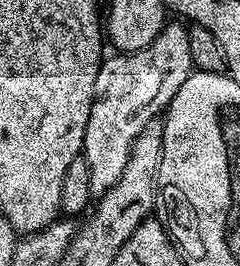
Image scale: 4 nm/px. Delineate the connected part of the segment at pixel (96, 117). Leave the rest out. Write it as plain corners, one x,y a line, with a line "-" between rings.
173,19
165,24
161,34
147,47
134,53
117,53
112,55
113,57
106,56
102,60
95,79
95,95
91,103
91,115
87,119
83,150
83,155
87,159
87,167
91,167
93,194
106,193
111,187
115,187
115,183
119,183
119,175
123,175
123,167
127,167
127,157
131,155
131,143
135,143
135,139
143,131
143,127
147,127
147,123
151,123
164,114
175,91
179,91
179,87
183,87
185,80
195,72
188,38
188,28
180,20

